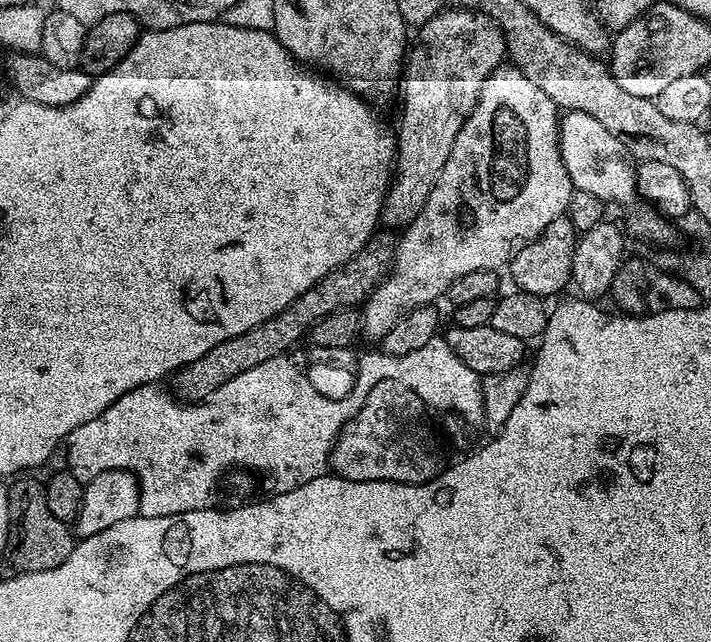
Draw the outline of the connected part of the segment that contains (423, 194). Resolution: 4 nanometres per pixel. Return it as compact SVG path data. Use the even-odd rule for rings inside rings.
M449 7L450 10L442 10L434 18L430 18L430 22L419 25L417 34L414 36L414 43L411 45L410 51L406 56L406 67L402 72L402 84L404 80L404 113L400 116L400 132L395 133L396 138L396 158L395 158L395 176L394 181L388 190L388 196L384 199L384 209L380 211L380 224L388 230L403 230L412 223L414 218L418 218L418 214L422 210L422 206L426 206L426 198L430 198L430 190L434 190L434 182L438 182L438 174L442 174L442 166L446 166L446 158L450 158L450 150L454 150L454 138L458 138L458 130L462 130L464 119L472 113L472 107L476 104L476 99L480 96L480 88L484 84L484 80L493 70L501 67L506 60L506 45L504 37L499 28L488 19L487 16L467 8Z

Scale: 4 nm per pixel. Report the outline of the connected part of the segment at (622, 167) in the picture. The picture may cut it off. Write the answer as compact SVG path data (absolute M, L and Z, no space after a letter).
M564 112L560 116L560 153L573 189L594 194L605 202L613 200L616 204L628 204L637 199L637 169L633 157L623 142L614 138L602 122L590 118L590 114Z

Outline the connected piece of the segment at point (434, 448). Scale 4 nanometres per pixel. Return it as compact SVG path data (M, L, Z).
M393 380L378 382L358 414L340 431L330 453L330 468L343 480L389 480L424 484L440 475L440 448L424 417L426 405L418 394Z

